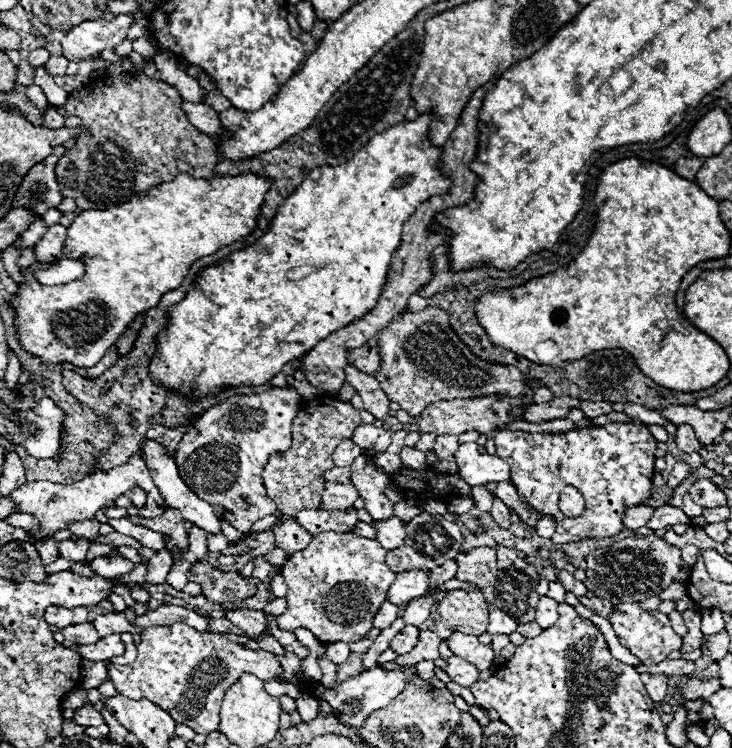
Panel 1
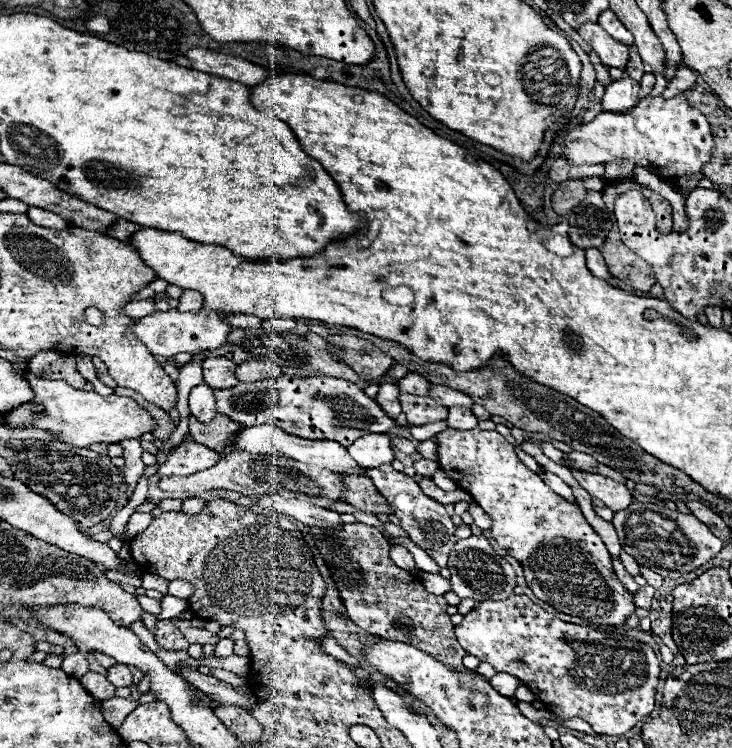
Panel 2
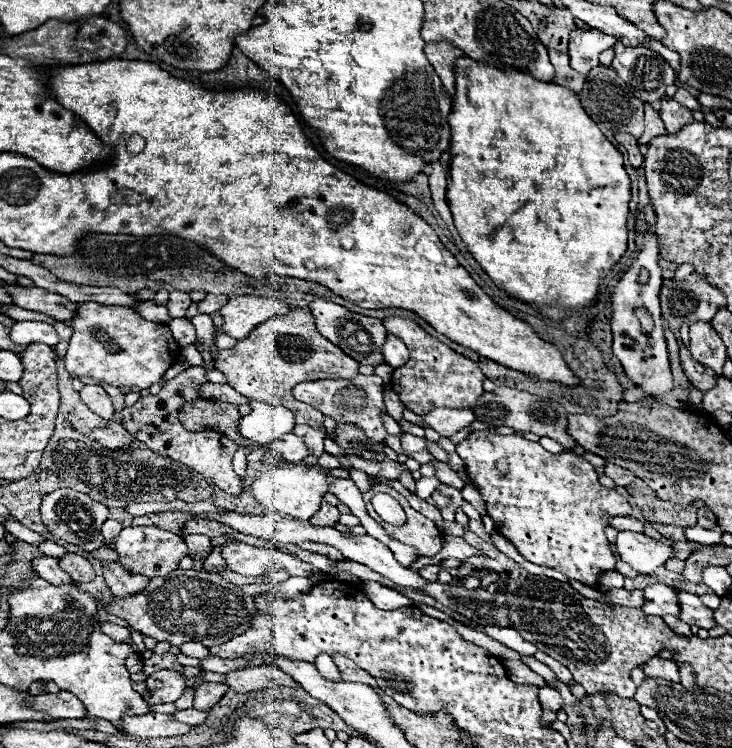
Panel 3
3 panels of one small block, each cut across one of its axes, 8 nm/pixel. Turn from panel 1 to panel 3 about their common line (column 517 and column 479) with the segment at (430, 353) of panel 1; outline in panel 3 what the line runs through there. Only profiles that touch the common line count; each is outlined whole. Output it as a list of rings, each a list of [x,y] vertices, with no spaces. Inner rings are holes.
[[[390,316],[384,318],[384,326],[410,350],[410,360],[402,368],[396,368],[392,374],[392,390],[400,396],[400,402],[408,410],[414,414],[426,414],[434,408],[472,408],[478,402],[484,392],[484,374],[476,362],[432,338],[412,318]]]

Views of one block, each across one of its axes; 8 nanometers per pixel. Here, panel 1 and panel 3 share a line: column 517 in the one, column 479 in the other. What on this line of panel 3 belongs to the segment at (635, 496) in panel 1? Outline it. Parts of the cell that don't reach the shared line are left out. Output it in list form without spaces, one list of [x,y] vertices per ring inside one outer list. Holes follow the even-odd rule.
[[[472,432],[464,442],[456,446],[456,452],[464,460],[466,472],[470,474],[470,482],[480,488],[486,502],[486,510],[492,516],[496,530],[504,538],[508,538],[526,560],[540,566],[556,568],[572,580],[582,580],[586,586],[596,584],[602,572],[614,570],[616,558],[608,548],[604,528],[608,526],[610,516],[628,516],[632,514],[632,510],[624,496],[598,482],[594,466],[588,464],[582,456],[568,452],[550,454],[538,442],[526,440],[522,436],[500,436],[490,432]],[[500,458],[508,460],[508,474],[500,474],[498,470],[494,470],[494,464]]]

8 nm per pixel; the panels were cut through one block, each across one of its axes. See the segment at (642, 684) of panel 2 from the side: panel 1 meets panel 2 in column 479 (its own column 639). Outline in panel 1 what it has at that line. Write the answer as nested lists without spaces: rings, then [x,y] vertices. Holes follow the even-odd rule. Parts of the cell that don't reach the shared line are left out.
[[[626,602],[618,604],[616,612],[608,616],[608,620],[614,626],[614,632],[624,648],[628,648],[632,654],[636,654],[644,664],[658,664],[668,658],[670,652],[682,648],[682,638],[672,630],[670,620],[666,614],[658,610],[642,610],[638,602]]]

